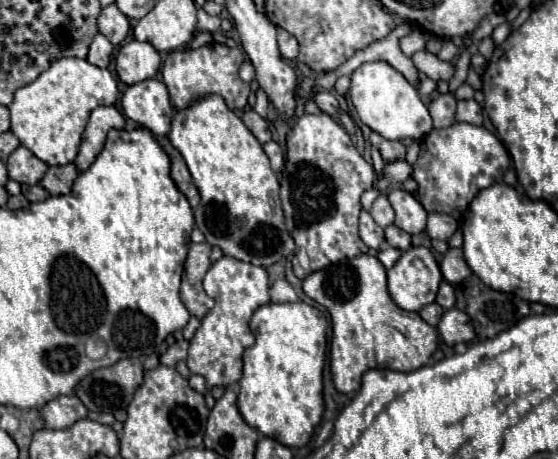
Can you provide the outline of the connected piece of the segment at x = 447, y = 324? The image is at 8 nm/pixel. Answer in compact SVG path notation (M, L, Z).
M451 308L447 310L443 316L441 316L441 322L439 322L439 334L441 338L445 340L447 346L455 346L459 342L471 342L475 338L475 330L473 330L473 322L471 318L457 310L457 308Z

